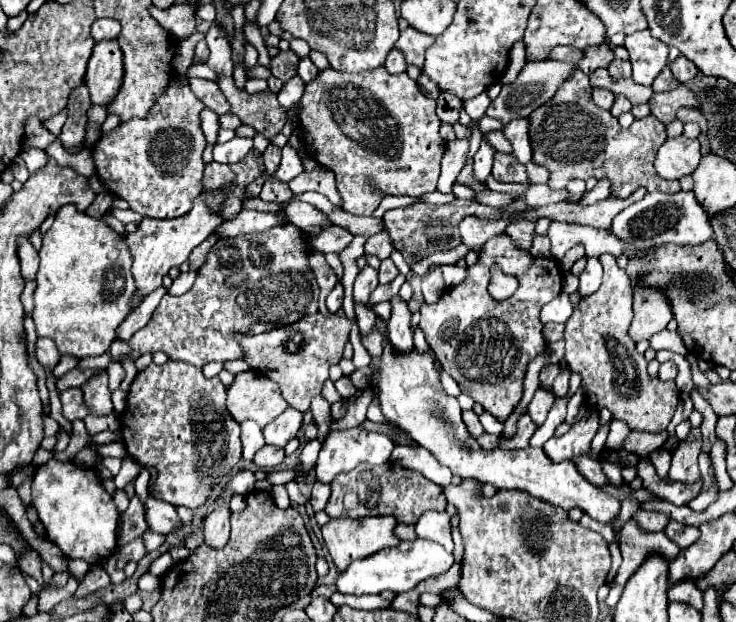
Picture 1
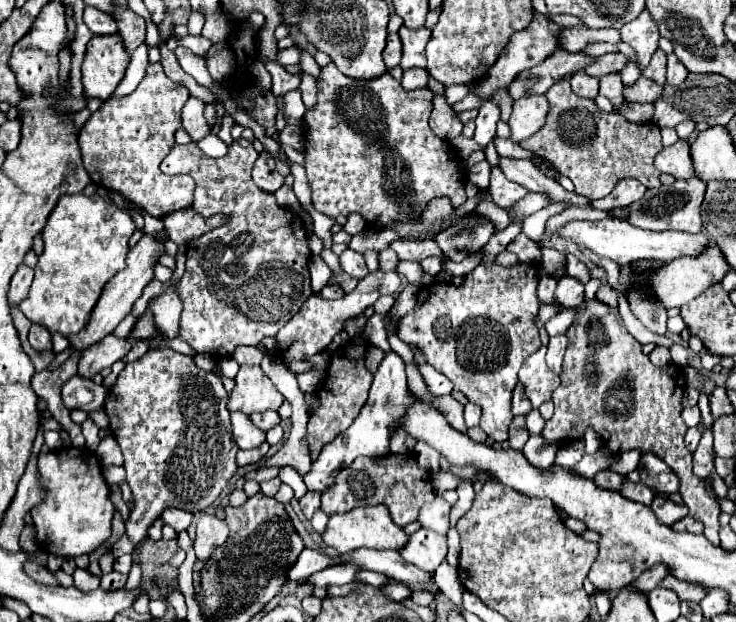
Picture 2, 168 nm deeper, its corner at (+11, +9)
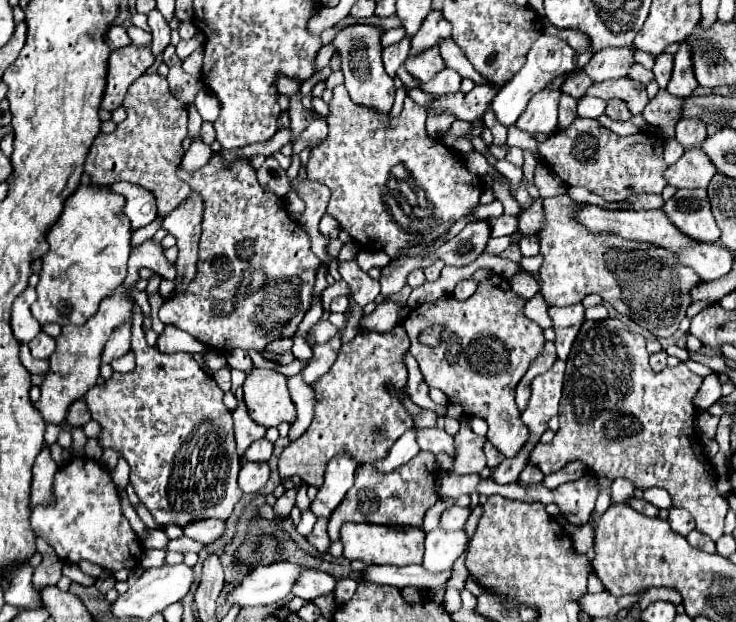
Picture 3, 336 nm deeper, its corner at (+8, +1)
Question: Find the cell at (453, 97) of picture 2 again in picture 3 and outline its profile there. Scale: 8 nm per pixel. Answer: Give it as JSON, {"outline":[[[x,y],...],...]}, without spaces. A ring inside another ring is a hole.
{"outline":[[[445,68],[443,72],[437,74],[437,78],[421,84],[421,90],[441,96],[441,94],[453,94],[453,92],[457,92],[459,86],[461,86],[461,76],[455,70]]]}

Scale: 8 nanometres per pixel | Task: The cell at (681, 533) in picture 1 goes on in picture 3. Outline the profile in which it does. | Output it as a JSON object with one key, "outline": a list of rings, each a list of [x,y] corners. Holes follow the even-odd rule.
{"outline":[[[699,530],[689,532],[689,534],[687,534],[687,540],[689,540],[691,546],[695,546],[695,548],[699,548],[699,550],[705,550],[705,552],[709,552],[709,554],[715,552],[715,542],[713,542],[711,538],[707,538],[707,534],[703,534],[703,532],[699,532]]]}

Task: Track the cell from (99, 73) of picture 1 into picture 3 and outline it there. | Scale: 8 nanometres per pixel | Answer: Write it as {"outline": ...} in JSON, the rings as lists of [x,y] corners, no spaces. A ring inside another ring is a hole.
{"outline":[[[123,46],[121,50],[113,50],[107,62],[107,86],[103,94],[101,108],[103,110],[117,110],[123,102],[127,88],[155,62],[149,48],[143,46]]]}

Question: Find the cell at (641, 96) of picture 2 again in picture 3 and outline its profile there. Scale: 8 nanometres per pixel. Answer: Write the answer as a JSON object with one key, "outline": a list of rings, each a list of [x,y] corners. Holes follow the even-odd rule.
{"outline":[[[659,90],[655,98],[647,102],[641,116],[653,126],[661,126],[665,138],[673,138],[679,110],[681,110],[681,98],[667,94],[667,90]]]}

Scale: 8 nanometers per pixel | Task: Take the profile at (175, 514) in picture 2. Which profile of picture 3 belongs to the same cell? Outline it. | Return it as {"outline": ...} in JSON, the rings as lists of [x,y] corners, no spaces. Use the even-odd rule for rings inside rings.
{"outline":[[[199,520],[199,522],[189,522],[187,526],[183,526],[183,534],[187,538],[193,538],[201,544],[209,544],[213,540],[217,540],[223,534],[223,524],[221,520]]]}

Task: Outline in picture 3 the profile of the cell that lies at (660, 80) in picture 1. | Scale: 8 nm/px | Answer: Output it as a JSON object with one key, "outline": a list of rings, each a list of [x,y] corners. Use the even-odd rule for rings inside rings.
{"outline":[[[659,54],[655,58],[655,66],[653,66],[653,74],[655,74],[655,80],[659,84],[659,88],[665,88],[669,78],[671,78],[671,72],[673,72],[673,56],[671,54]]]}

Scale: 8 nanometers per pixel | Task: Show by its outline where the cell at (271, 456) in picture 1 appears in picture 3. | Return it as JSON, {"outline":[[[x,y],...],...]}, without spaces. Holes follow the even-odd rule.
{"outline":[[[243,462],[239,470],[239,488],[247,494],[259,494],[269,478],[267,462]]]}

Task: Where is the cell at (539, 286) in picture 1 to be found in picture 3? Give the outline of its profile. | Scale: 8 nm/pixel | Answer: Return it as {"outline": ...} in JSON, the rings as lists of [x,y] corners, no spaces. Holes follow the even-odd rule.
{"outline":[[[495,274],[495,276],[479,282],[479,286],[471,298],[459,302],[451,296],[443,296],[435,302],[425,302],[425,304],[413,308],[413,312],[403,322],[403,328],[407,330],[409,340],[411,340],[409,354],[413,354],[413,358],[419,362],[419,368],[421,368],[421,374],[423,374],[427,386],[443,390],[449,398],[449,402],[463,406],[465,414],[483,418],[489,424],[487,440],[507,458],[513,458],[519,452],[519,448],[523,446],[523,442],[527,442],[527,428],[523,426],[521,414],[515,406],[515,386],[523,378],[527,368],[535,362],[535,358],[539,354],[543,354],[543,344],[545,344],[543,328],[523,314],[523,306],[525,306],[525,300],[511,290],[511,286],[505,278]],[[433,324],[443,326],[441,342],[437,348],[429,348],[427,344],[419,342],[419,334]]]}

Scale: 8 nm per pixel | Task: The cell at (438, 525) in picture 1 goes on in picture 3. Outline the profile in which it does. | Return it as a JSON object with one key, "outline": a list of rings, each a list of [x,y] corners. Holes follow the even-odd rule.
{"outline":[[[451,506],[447,508],[441,518],[439,518],[439,528],[443,530],[461,530],[469,518],[471,510],[469,508],[459,508],[459,506]]]}

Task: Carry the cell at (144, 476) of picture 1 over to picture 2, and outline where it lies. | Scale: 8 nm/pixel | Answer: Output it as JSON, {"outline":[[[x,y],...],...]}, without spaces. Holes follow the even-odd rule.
{"outline":[[[132,564],[132,570],[128,573],[128,580],[124,586],[125,590],[132,590],[140,585],[142,581],[142,572],[140,572],[140,566]]]}

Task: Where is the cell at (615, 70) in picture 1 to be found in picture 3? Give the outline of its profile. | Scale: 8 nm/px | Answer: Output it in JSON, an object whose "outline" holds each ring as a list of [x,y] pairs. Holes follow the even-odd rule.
{"outline":[[[613,98],[613,100],[607,102],[607,110],[605,110],[605,114],[607,114],[609,118],[613,118],[613,120],[629,120],[629,118],[631,118],[629,108],[627,108],[625,102],[619,100],[619,98]]]}

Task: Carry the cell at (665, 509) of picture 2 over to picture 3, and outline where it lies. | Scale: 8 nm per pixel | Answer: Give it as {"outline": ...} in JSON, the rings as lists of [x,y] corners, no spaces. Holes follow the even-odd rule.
{"outline":[[[671,507],[667,522],[669,522],[669,526],[673,528],[673,532],[677,532],[677,534],[681,534],[681,536],[687,536],[687,534],[695,528],[695,521],[691,514],[682,508]]]}

